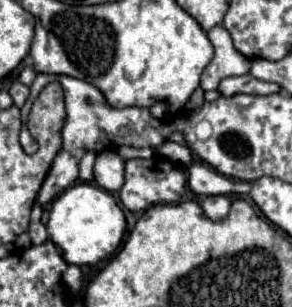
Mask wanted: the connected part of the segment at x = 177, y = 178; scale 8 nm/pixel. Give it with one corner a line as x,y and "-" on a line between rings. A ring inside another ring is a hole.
142,159
126,161
126,181
120,189
122,205
136,213
156,203
176,203
186,191
184,171
160,171
146,167

